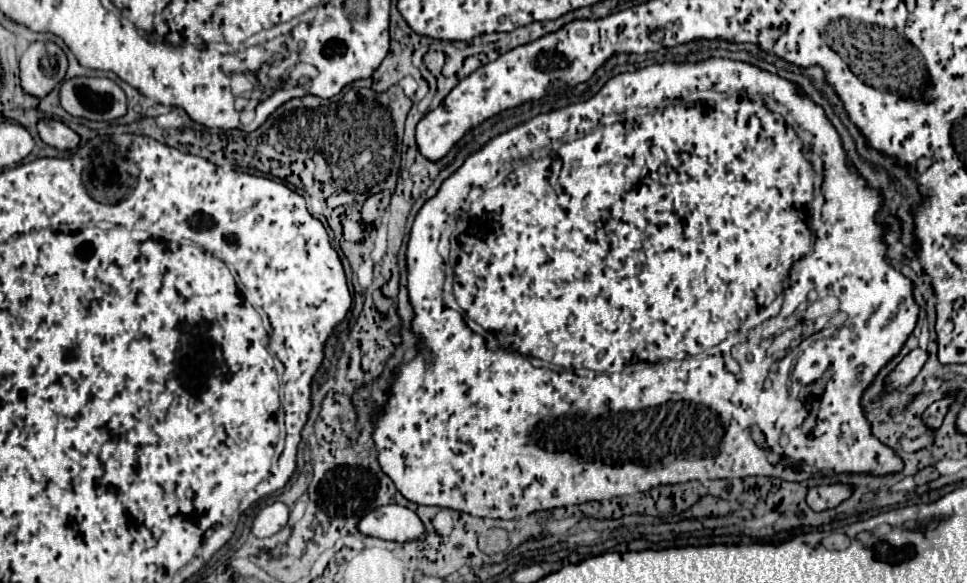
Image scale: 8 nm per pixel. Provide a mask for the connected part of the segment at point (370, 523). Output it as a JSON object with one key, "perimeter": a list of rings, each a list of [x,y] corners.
{"perimeter":[[[383,505],[367,513],[357,529],[361,535],[389,539],[389,541],[411,541],[423,539],[421,519],[407,507],[401,505]]]}

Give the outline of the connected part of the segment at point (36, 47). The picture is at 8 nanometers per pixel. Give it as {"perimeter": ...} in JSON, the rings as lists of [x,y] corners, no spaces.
{"perimeter":[[[33,41],[21,57],[21,87],[35,97],[47,95],[63,83],[67,57],[53,41]]]}

